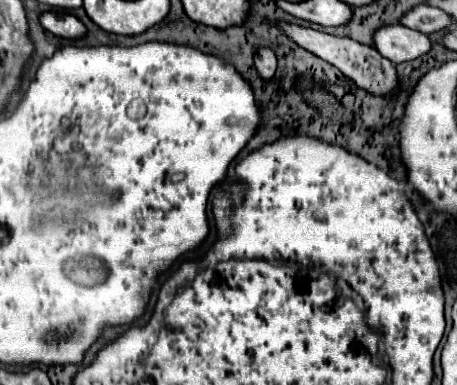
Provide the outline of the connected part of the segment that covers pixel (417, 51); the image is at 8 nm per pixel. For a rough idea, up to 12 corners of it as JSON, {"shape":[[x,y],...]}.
{"shape":[[380,28],[376,50],[394,64],[424,56],[428,34]]}

